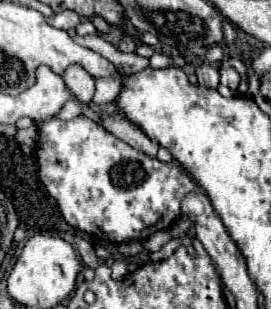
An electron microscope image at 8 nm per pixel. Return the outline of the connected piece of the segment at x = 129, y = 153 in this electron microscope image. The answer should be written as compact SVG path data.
M82 115L72 121L44 121L40 125L36 157L40 165L38 177L48 193L56 199L66 223L88 235L104 235L110 243L146 241L154 231L170 229L170 225L182 217L182 199L196 191L194 179L184 169L180 169L176 161L162 163L156 157L130 147L122 139L108 133L100 123Z

